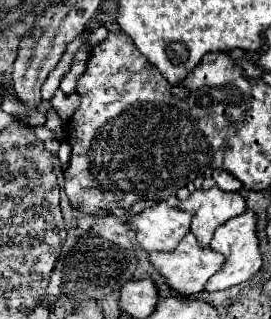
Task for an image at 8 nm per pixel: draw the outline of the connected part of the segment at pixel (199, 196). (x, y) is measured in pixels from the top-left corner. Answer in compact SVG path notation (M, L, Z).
M217 187L209 191L197 189L185 201L179 201L177 209L189 211L193 215L189 231L197 237L201 247L207 247L213 231L219 225L245 211L245 199L239 193L227 193Z

